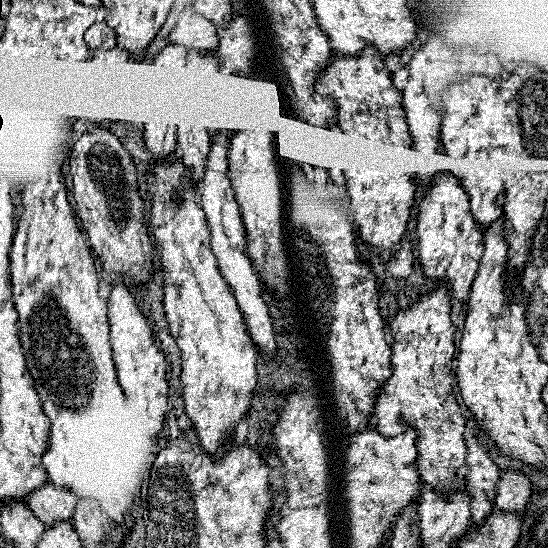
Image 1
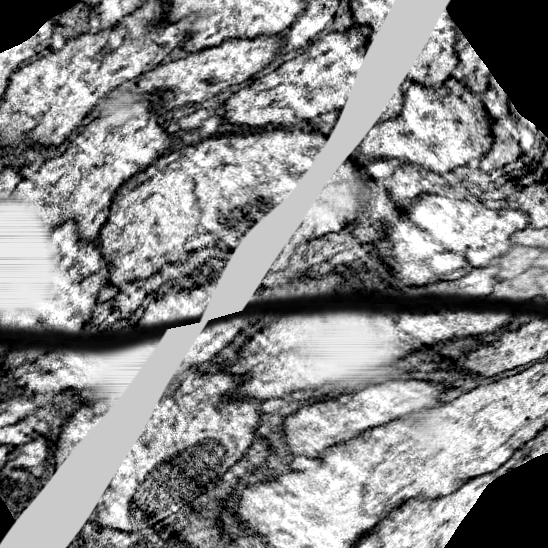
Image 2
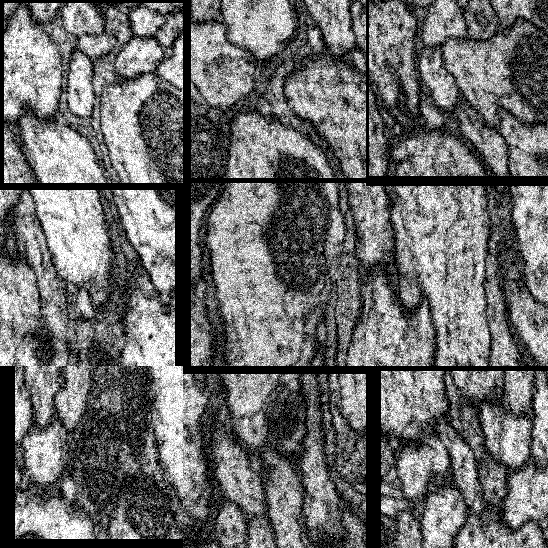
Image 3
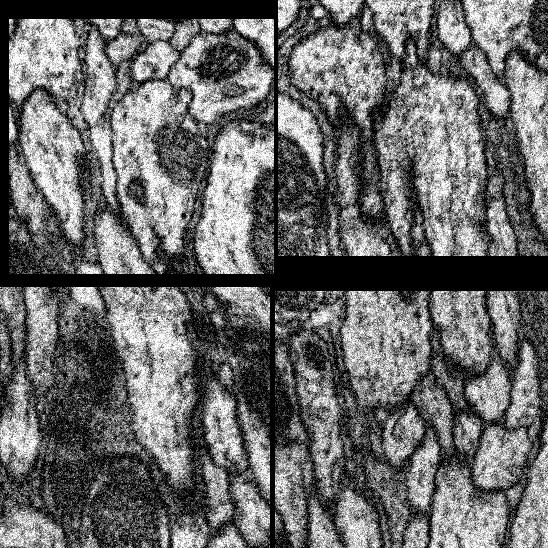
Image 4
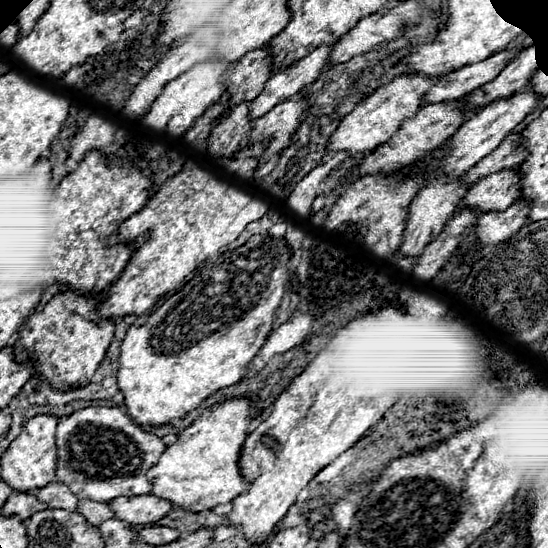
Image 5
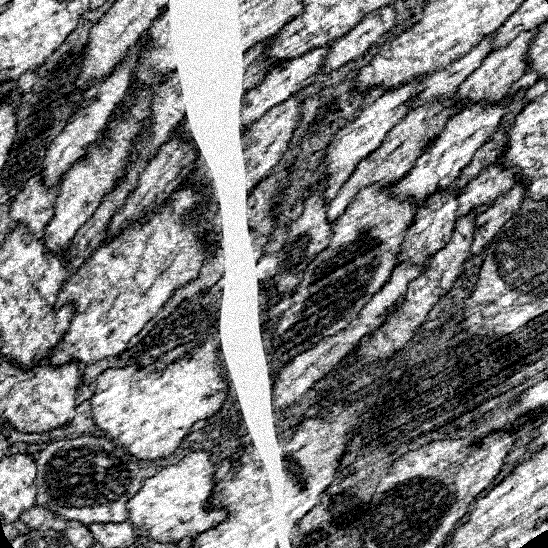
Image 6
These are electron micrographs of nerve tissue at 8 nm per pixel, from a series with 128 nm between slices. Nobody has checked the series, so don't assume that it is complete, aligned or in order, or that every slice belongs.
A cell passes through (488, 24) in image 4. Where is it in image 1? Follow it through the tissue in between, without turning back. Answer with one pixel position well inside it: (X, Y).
(513, 135)

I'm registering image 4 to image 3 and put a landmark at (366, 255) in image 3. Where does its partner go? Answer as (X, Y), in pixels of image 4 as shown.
(367, 250)

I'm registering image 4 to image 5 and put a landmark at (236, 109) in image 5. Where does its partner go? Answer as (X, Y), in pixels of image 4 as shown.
(448, 372)

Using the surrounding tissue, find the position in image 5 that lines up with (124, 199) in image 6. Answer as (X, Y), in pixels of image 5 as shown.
(170, 169)

